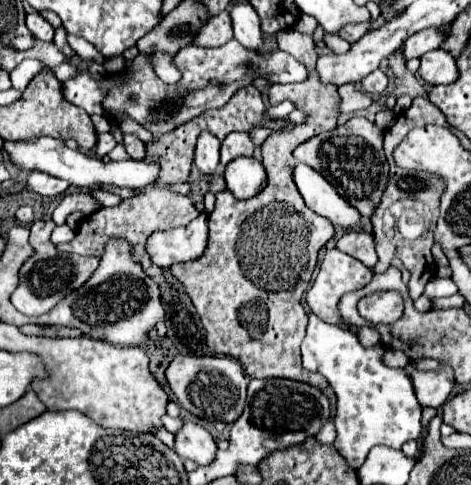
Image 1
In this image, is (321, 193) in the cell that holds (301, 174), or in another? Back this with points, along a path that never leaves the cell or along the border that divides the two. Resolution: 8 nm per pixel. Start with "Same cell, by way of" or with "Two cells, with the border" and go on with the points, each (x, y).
Same cell, by way of (311, 184)

